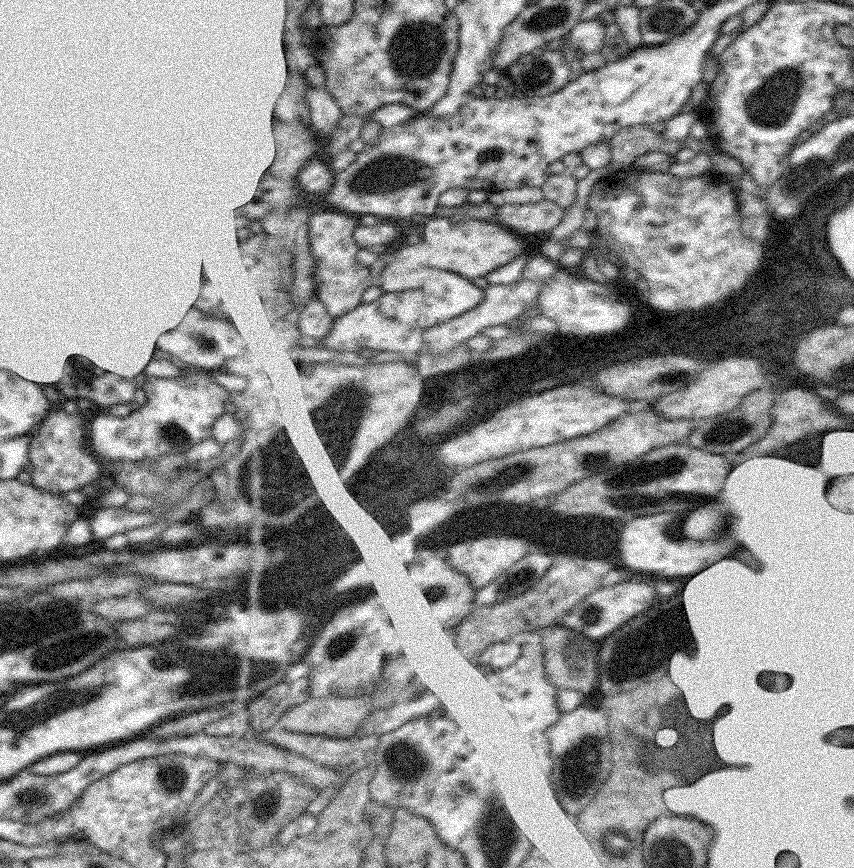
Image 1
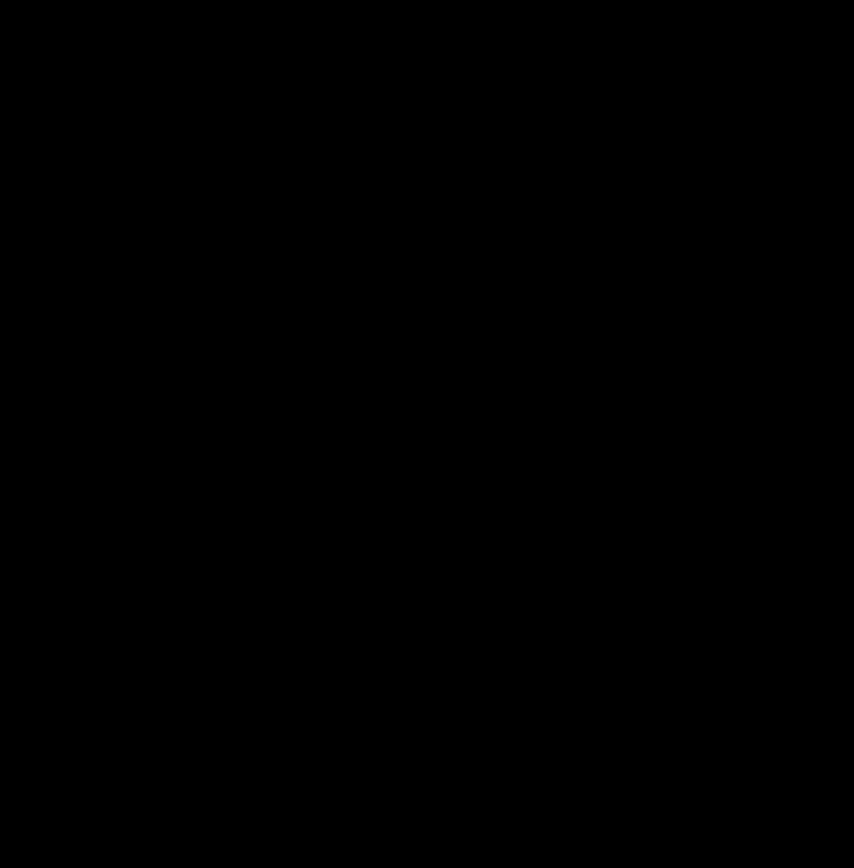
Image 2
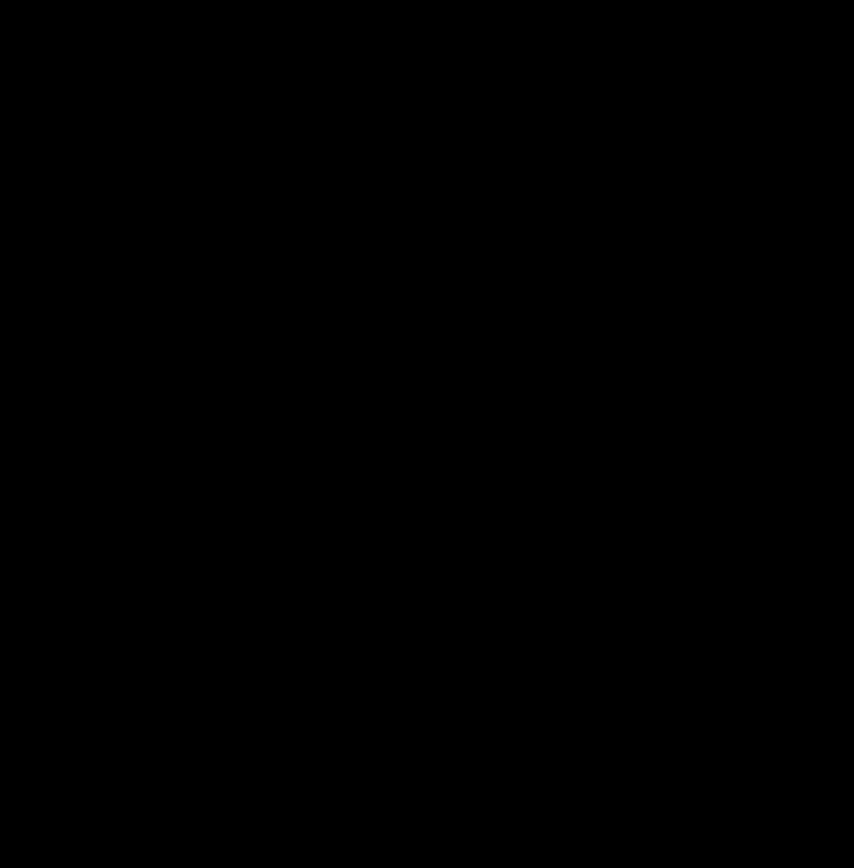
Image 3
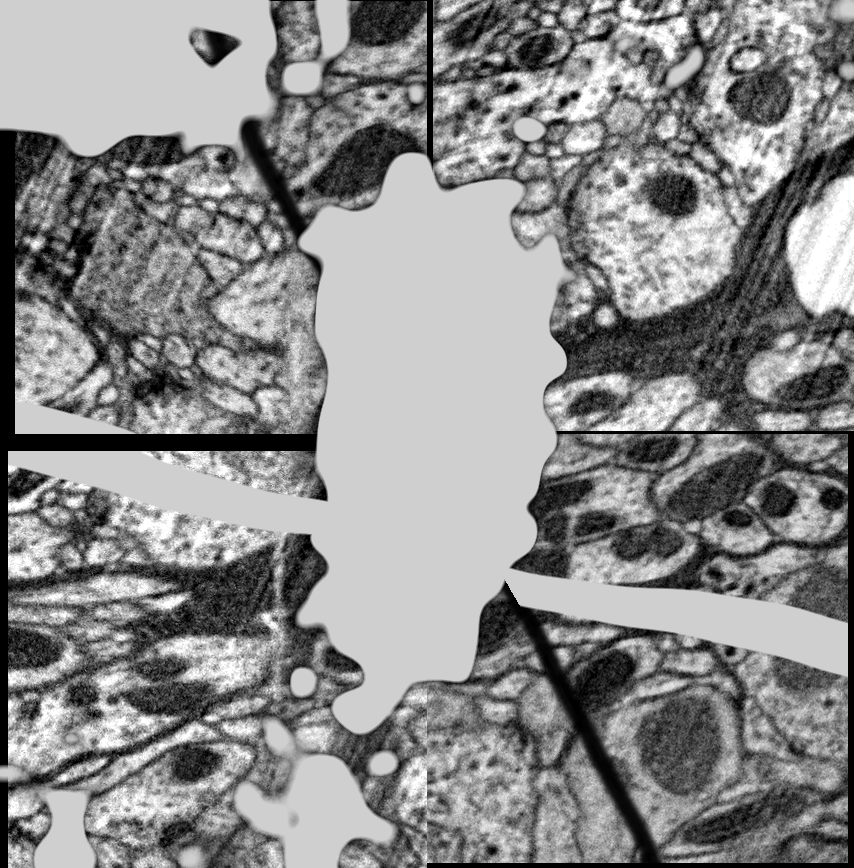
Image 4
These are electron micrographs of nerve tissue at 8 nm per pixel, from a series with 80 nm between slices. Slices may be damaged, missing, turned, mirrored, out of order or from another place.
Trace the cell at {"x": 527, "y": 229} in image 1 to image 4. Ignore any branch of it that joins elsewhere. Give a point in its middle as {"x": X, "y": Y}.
{"x": 535, "y": 195}

